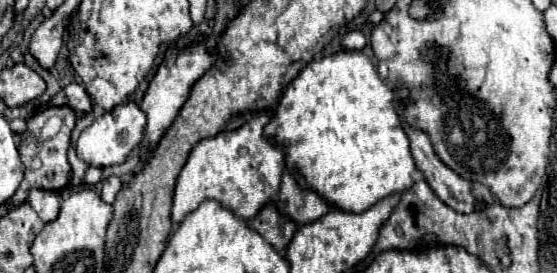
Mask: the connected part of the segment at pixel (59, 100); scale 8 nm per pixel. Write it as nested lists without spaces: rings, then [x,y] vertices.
[[[69,83],[65,89],[61,89],[55,97],[51,97],[51,105],[57,105],[57,107],[67,105],[77,115],[83,115],[83,113],[91,111],[91,107],[93,107],[91,97],[87,95],[87,91],[79,83]]]

